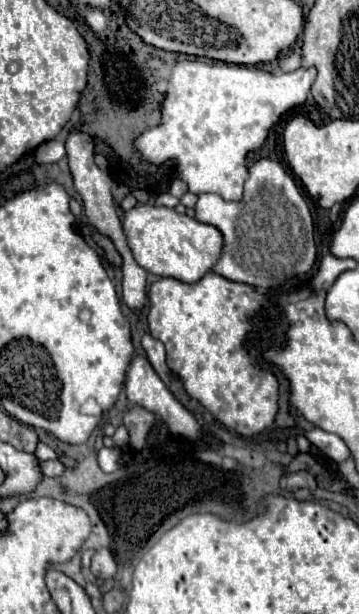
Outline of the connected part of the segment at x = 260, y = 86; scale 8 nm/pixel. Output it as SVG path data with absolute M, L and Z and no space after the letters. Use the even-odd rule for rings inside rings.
M147 58L147 66L155 80L167 82L165 100L161 104L161 122L153 128L147 128L137 140L135 148L141 152L145 162L163 164L165 160L177 160L177 172L183 182L187 182L189 192L209 194L215 192L223 200L239 202L243 196L243 182L247 180L247 154L259 150L265 144L269 130L279 122L281 114L289 108L303 104L309 96L311 82L315 80L315 70L299 68L295 72L273 74L253 66L237 66L225 62L203 62L203 60L183 60L167 64L161 58Z

